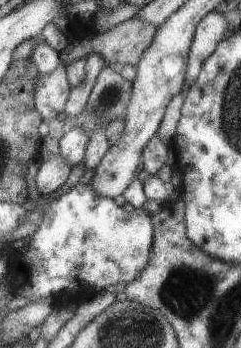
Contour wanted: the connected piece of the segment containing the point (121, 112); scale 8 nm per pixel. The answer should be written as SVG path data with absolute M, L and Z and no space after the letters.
M104 67L96 77L86 108L78 117L84 132L91 136L100 125L106 128L114 120L125 120L130 96L132 83L120 75L117 67Z

